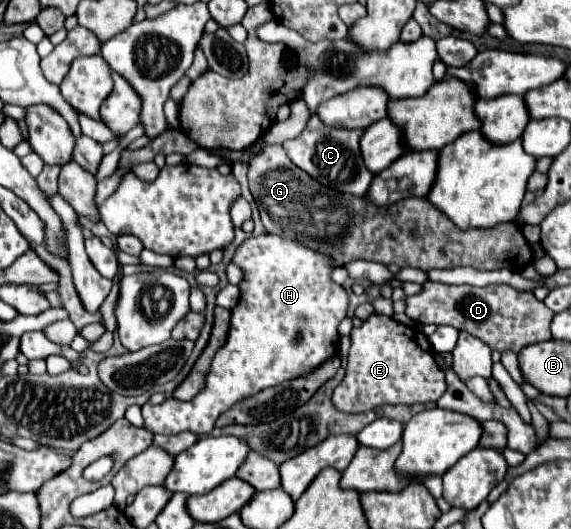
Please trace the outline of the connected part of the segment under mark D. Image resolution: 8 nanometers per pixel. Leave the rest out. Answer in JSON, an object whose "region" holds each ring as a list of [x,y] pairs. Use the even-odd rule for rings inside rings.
{"region":[[[425,281],[423,291],[413,297],[407,297],[405,301],[407,301],[407,315],[413,321],[451,325],[459,331],[471,333],[473,337],[481,339],[495,351],[511,349],[519,353],[527,345],[551,339],[549,323],[555,313],[531,291],[517,291],[509,285],[471,287],[471,285],[445,285]]]}

